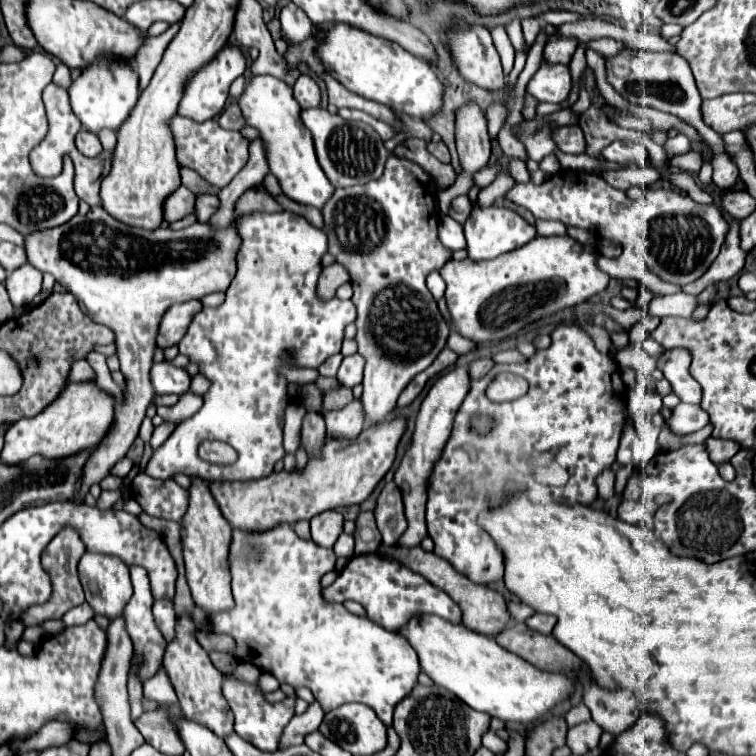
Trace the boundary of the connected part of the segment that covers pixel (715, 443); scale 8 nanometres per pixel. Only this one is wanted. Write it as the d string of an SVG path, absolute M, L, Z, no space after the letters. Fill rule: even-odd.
M712 436L704 444L706 444L706 450L708 450L708 454L716 466L730 462L730 458L740 450L740 446L736 442L720 440L720 438L712 438Z

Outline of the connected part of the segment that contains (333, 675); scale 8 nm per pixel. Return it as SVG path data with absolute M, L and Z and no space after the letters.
M292 526L268 532L234 530L230 572L236 606L210 618L214 632L234 636L238 660L252 662L294 688L308 686L326 712L346 702L362 702L390 726L394 706L418 682L418 656L400 634L350 614L342 604L324 602L320 578L334 570L334 562L332 550L298 538Z

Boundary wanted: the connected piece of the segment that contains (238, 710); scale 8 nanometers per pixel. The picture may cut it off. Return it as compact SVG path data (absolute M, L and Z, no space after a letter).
M234 676L224 678L222 692L224 692L224 698L228 700L234 716L236 716L236 724L234 724L236 734L240 738L244 738L246 742L254 744L258 750L266 750L266 752L278 750L280 734L284 732L284 726L288 726L288 722L294 716L294 698L284 698L282 702L268 702L264 698L264 692L258 686L258 682L248 684L248 682L238 680Z

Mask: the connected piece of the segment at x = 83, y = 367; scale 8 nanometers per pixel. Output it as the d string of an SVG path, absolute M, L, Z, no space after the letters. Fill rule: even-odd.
M86 360L74 362L72 372L70 372L70 382L94 382L94 380L96 380L96 372Z

